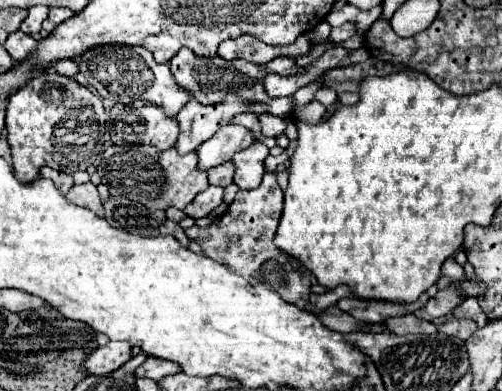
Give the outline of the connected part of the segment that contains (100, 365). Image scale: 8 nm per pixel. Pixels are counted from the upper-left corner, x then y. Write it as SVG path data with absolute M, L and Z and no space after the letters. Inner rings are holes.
M109 341L105 347L97 347L85 361L85 369L91 375L107 375L119 369L131 359L131 345L127 341Z

